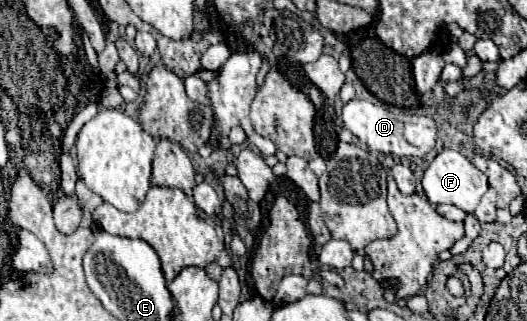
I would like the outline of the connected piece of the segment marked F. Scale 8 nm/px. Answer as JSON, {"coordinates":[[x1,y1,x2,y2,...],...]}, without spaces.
{"coordinates":[[443,149,435,157,435,161,427,167,423,175,423,189,425,189,429,203,433,205,449,203,449,205,463,209,465,213,473,213,475,207,479,205,479,199,489,189,489,184,487,177,467,157,463,157,461,153,455,153,453,149]]}

